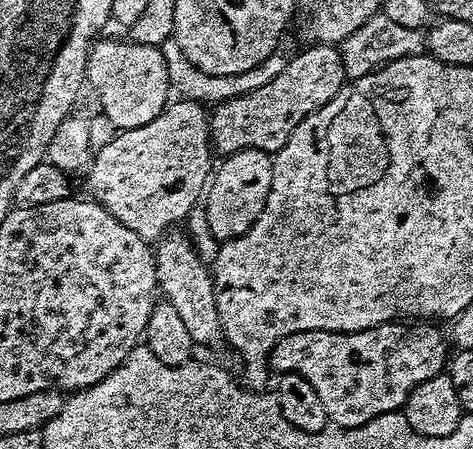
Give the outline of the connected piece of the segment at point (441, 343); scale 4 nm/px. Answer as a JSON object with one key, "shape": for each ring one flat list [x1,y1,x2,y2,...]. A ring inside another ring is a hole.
{"shape":[[393,321,361,331,299,331,274,345,270,367,276,373,297,371,306,377,314,385,314,393,318,393,325,416,335,426,361,427,374,417,400,411,414,388,445,370,450,343,445,332,443,335,436,327,428,321]]}

